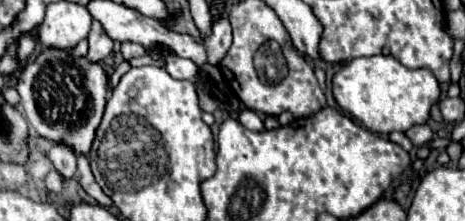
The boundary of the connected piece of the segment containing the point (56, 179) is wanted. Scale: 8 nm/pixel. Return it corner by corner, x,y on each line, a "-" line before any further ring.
55,169
49,171
49,175
47,175
47,189
55,191
55,193
59,193
63,189
63,175
59,171
55,171

